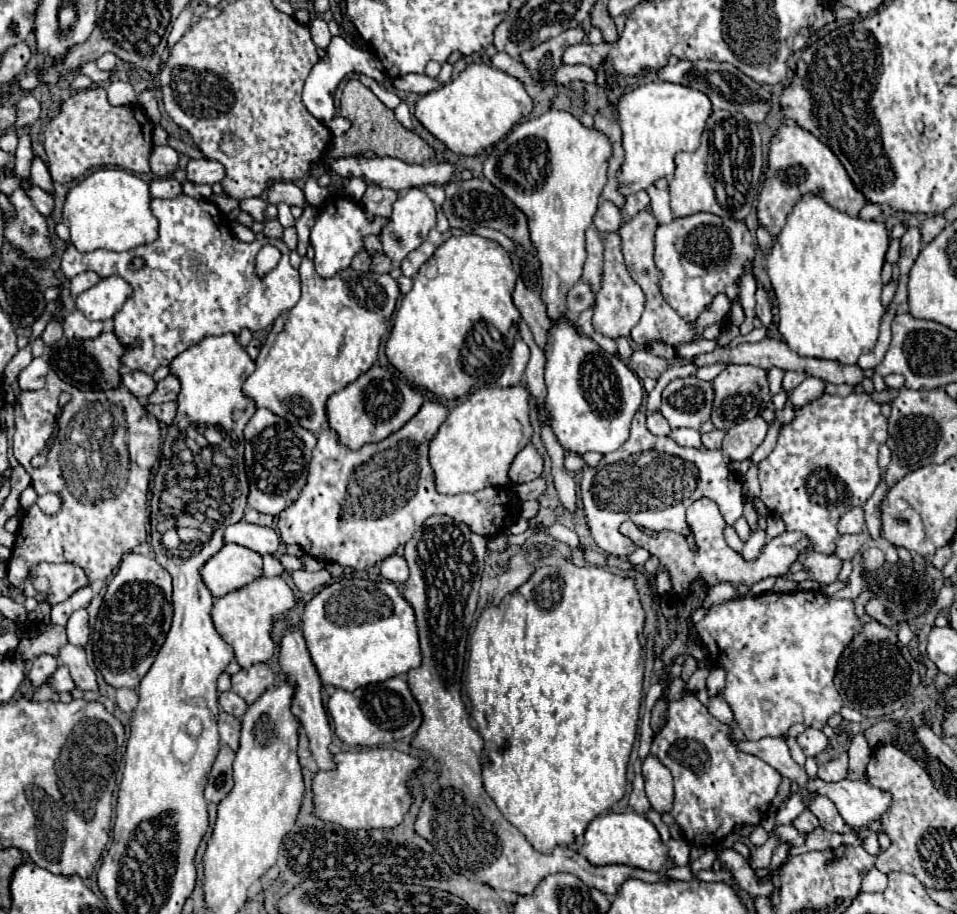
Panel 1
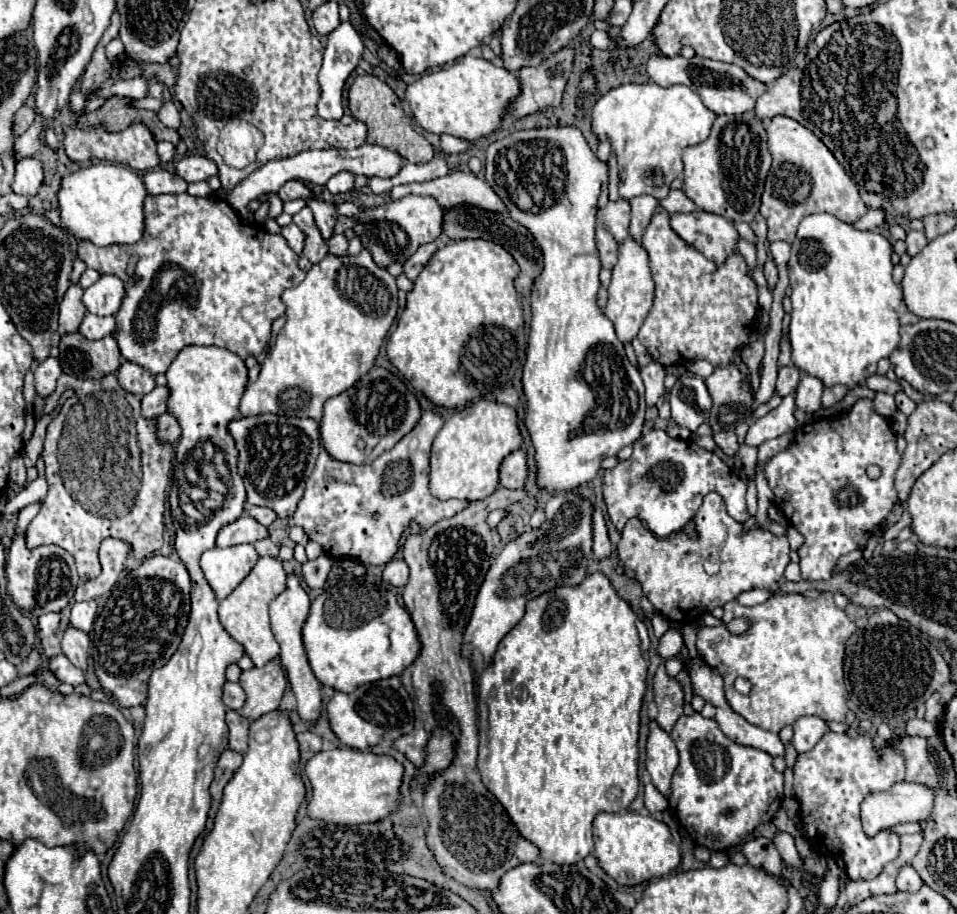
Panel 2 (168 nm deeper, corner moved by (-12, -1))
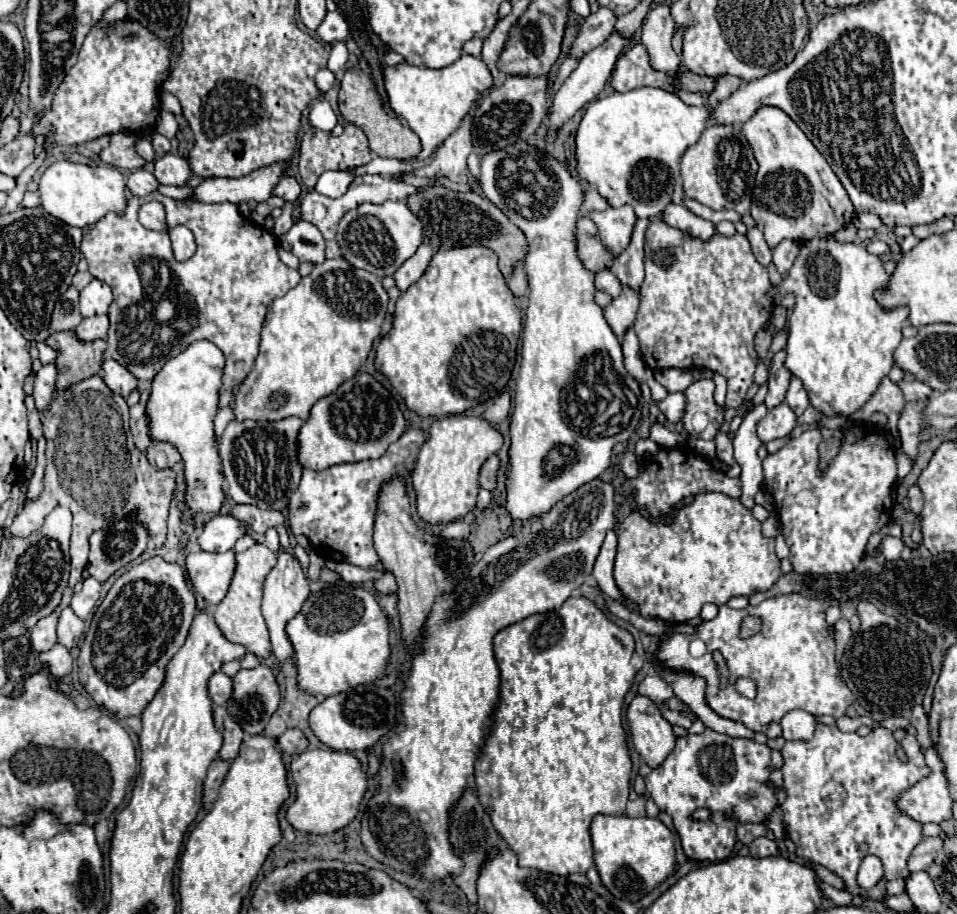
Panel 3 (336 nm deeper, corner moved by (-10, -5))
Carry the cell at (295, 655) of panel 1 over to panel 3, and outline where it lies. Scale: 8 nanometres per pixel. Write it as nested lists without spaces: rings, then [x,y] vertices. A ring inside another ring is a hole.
[[[280,552],[278,564],[272,568],[272,572],[268,574],[268,578],[264,582],[264,598],[262,598],[262,614],[264,614],[264,620],[266,620],[268,630],[270,630],[272,652],[280,662],[294,658],[292,642],[286,636],[286,624],[288,624],[288,620],[292,620],[300,612],[308,594],[310,594],[308,578],[304,576],[302,566],[298,564],[298,560],[290,552]]]

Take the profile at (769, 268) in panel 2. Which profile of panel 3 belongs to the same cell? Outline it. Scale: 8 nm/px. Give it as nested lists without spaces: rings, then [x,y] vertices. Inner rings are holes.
[[[748,228],[748,240],[752,244],[752,252],[756,256],[756,260],[762,264],[762,266],[768,266],[772,262],[772,252],[768,248],[768,244],[764,242],[764,236],[758,228]]]

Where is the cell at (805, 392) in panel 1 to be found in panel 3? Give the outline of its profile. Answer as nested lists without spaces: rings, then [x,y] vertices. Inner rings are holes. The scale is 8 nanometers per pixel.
[[[792,378],[790,388],[788,388],[788,394],[786,394],[786,402],[794,410],[796,416],[802,416],[804,410],[810,406],[808,392],[804,390],[804,386],[802,386],[802,382],[798,378]]]

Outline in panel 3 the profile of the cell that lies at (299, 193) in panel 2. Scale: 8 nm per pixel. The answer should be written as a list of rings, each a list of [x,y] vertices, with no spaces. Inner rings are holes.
[[[284,176],[280,180],[280,184],[274,188],[274,194],[280,196],[282,200],[286,200],[286,202],[296,202],[298,196],[300,196],[300,192],[302,192],[300,184],[292,176]]]

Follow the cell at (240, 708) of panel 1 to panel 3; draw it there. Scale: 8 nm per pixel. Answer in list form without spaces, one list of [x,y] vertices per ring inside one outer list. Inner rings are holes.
[[[216,672],[208,682],[208,690],[216,706],[226,706],[228,698],[232,698],[232,678],[228,678],[224,672]]]

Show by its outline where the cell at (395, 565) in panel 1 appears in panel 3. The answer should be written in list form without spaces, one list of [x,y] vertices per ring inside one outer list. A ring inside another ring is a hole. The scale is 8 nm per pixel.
[[[384,572],[378,580],[376,580],[376,590],[380,590],[382,594],[390,594],[390,592],[396,592],[398,590],[398,584],[396,584],[396,578],[392,572]]]

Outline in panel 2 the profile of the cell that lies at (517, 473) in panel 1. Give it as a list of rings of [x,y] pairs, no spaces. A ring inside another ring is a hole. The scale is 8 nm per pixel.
[[[514,450],[512,454],[508,454],[502,462],[500,462],[500,486],[504,488],[524,488],[524,480],[526,480],[526,450]]]

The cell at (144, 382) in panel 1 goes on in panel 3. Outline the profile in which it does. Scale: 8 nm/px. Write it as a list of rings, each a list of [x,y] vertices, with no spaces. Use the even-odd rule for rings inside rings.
[[[106,358],[102,364],[102,378],[106,382],[106,386],[120,396],[128,396],[130,392],[134,392],[138,388],[138,378],[128,374],[128,370],[124,366],[120,366],[116,360]]]

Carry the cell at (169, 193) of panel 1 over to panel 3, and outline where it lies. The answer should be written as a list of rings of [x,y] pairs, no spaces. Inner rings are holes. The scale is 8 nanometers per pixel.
[[[138,168],[128,176],[126,186],[134,196],[148,196],[150,192],[158,190],[160,182],[156,182],[156,176],[152,172],[148,172],[146,168]]]

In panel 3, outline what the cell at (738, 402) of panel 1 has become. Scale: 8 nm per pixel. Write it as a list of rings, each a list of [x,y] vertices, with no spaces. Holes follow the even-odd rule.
[[[698,380],[692,382],[686,394],[686,414],[684,414],[684,428],[694,438],[714,440],[722,422],[724,422],[724,408],[714,402],[714,382],[712,380]]]

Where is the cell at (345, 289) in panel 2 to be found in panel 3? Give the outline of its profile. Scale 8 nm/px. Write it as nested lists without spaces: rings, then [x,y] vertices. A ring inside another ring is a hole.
[[[326,258],[322,264],[316,264],[298,286],[270,304],[262,328],[260,354],[252,372],[246,376],[234,396],[236,420],[282,420],[290,416],[308,420],[314,402],[332,394],[342,382],[358,374],[372,350],[374,340],[380,336],[386,308],[388,292],[384,290],[380,278],[374,274],[348,266],[344,258]]]

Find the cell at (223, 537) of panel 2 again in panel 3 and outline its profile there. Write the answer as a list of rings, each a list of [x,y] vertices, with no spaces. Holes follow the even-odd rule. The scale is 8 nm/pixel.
[[[232,514],[226,516],[212,516],[204,524],[204,532],[198,538],[198,544],[206,552],[226,552],[234,548],[234,544],[246,536],[246,526],[236,520]]]

